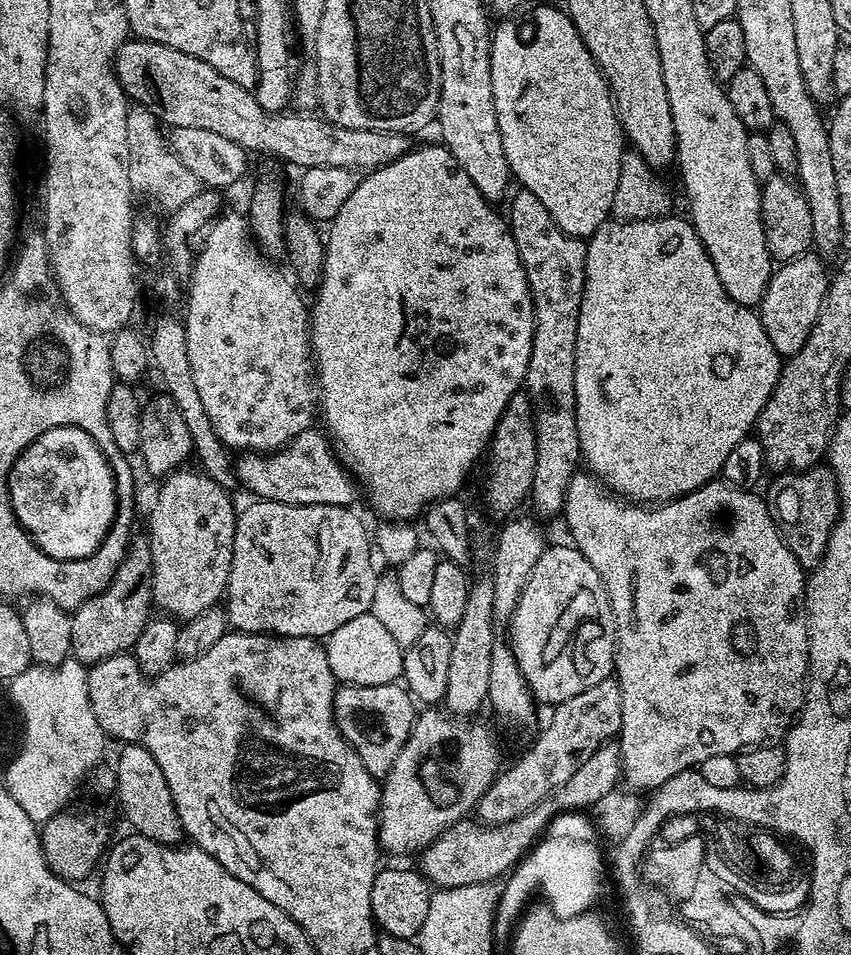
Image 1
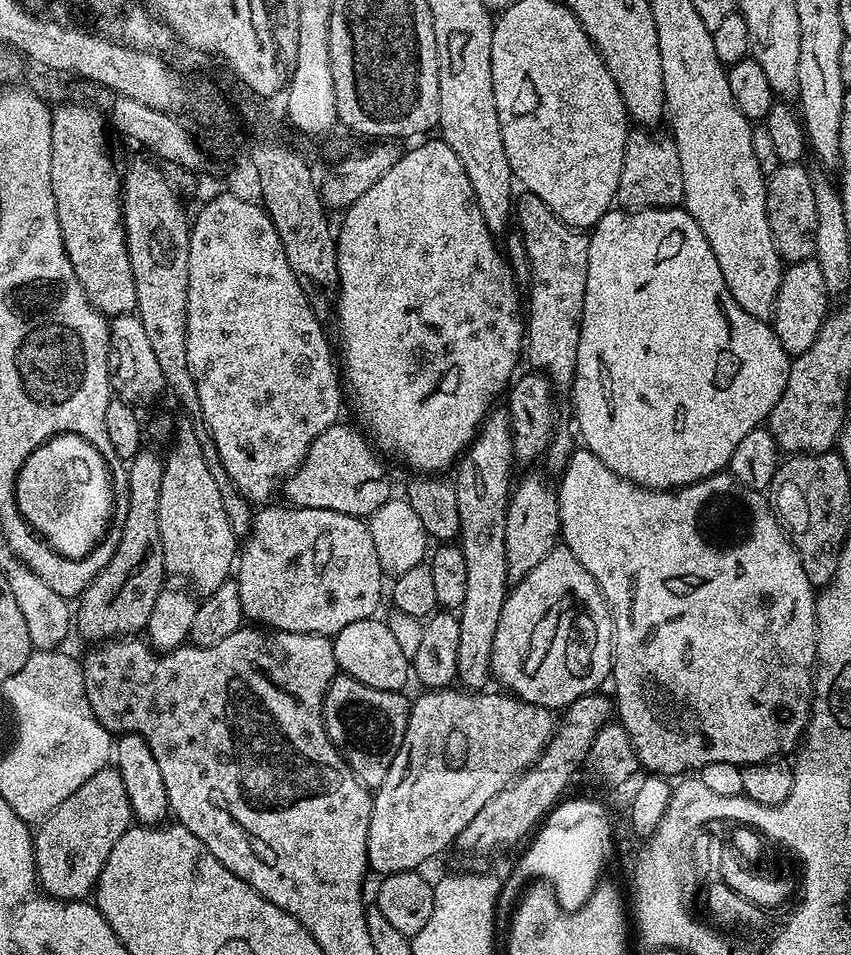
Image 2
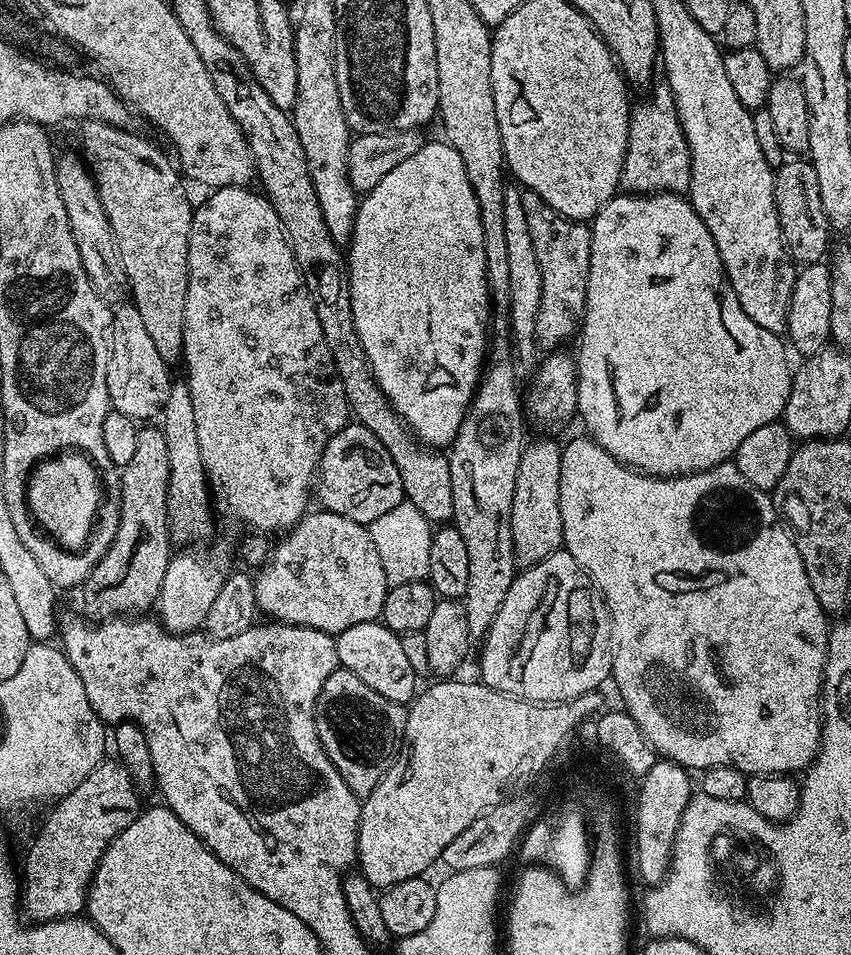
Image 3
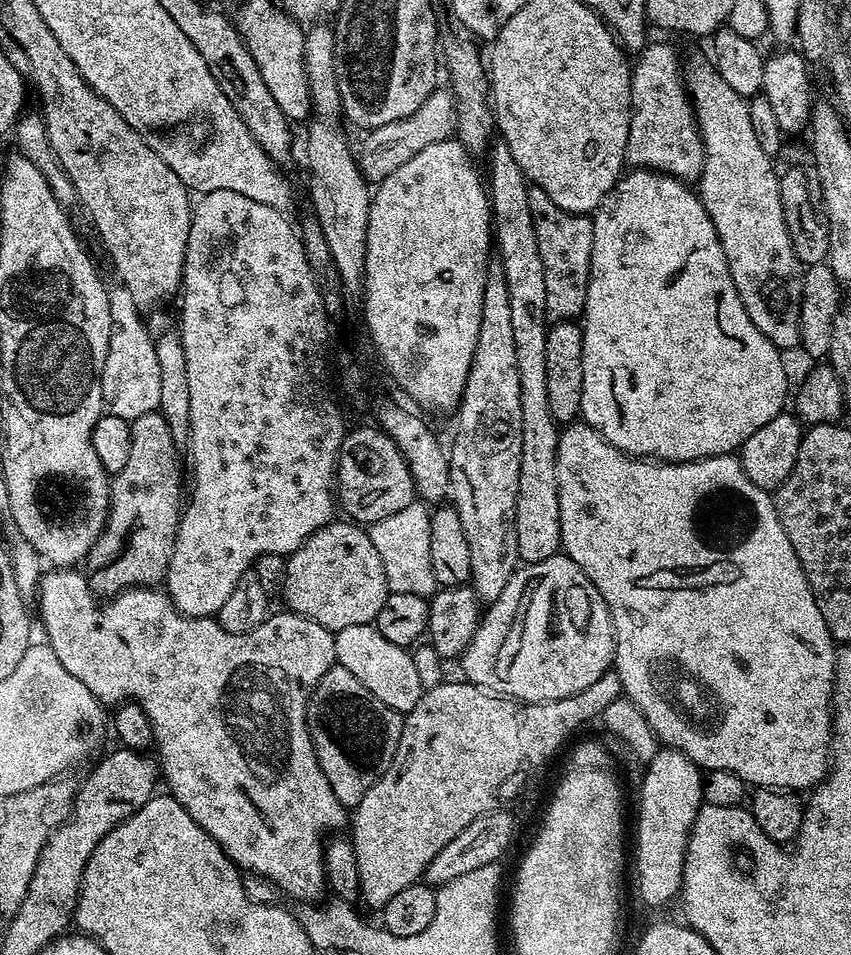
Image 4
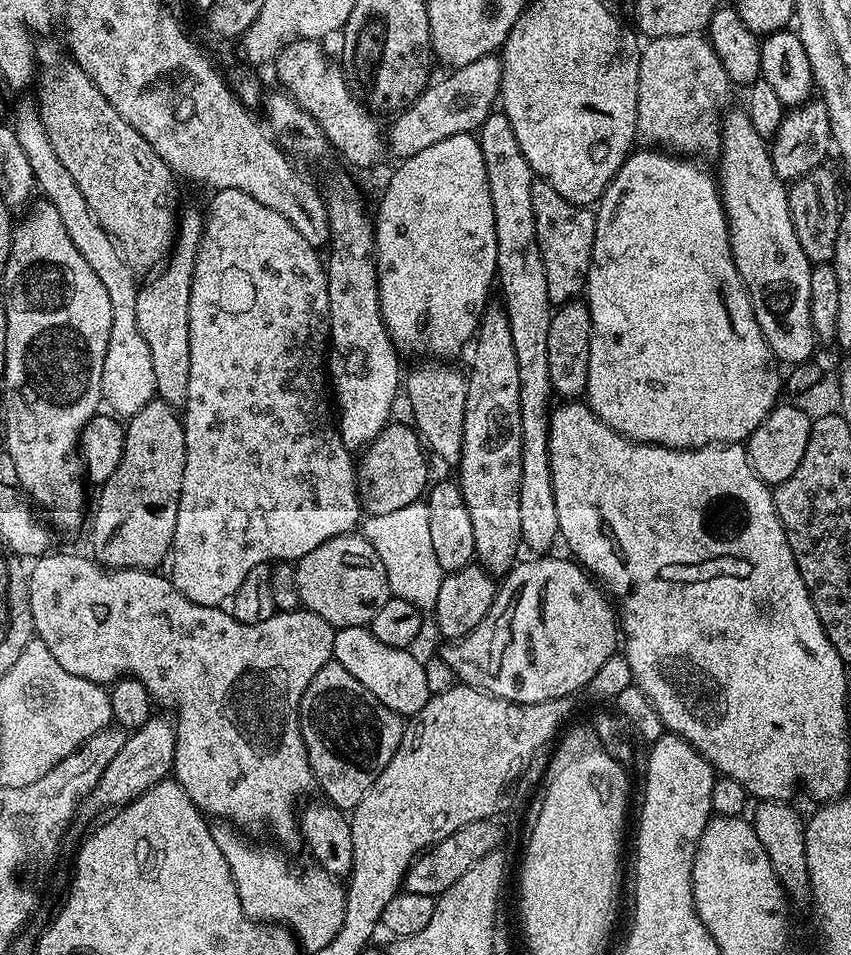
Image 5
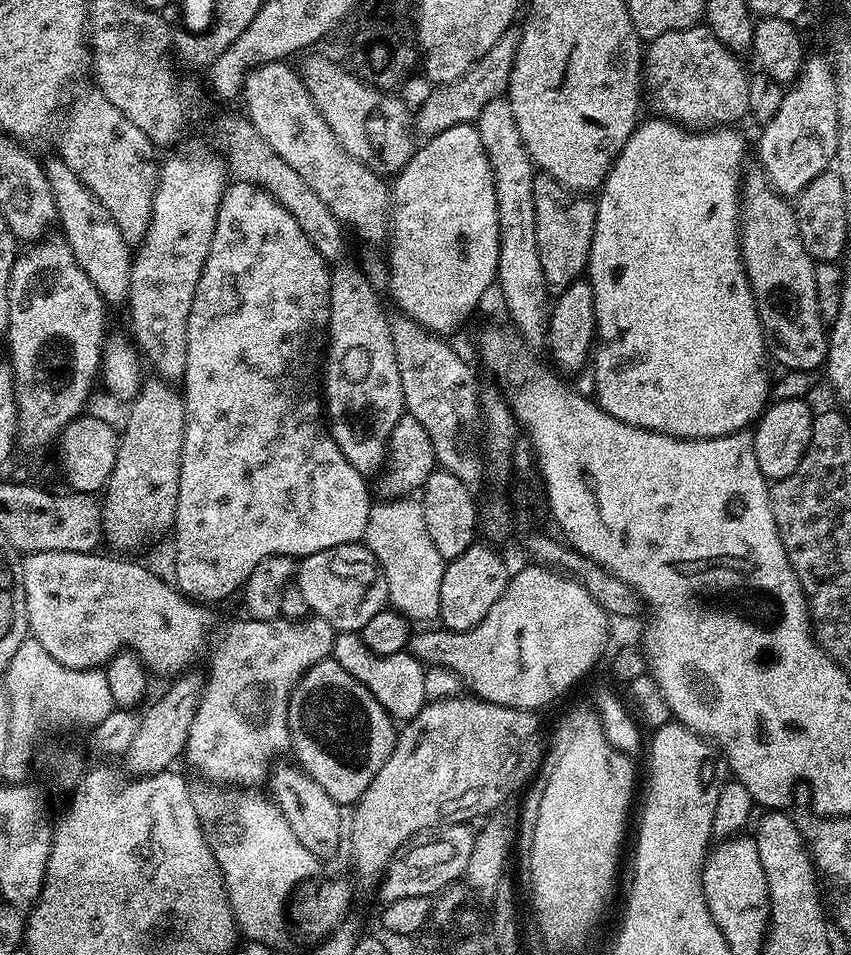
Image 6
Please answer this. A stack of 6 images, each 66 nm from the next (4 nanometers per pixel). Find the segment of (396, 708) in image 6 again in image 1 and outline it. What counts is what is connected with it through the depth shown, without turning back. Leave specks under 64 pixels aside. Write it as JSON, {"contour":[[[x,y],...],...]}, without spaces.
{"contour":[[[370,614],[350,618],[350,622],[338,626],[338,630],[334,630],[326,638],[326,647],[330,658],[330,670],[341,685],[395,684],[404,675],[404,649],[398,642],[394,642],[393,636],[386,631],[386,626],[382,626],[382,622],[378,622],[378,618]]]}

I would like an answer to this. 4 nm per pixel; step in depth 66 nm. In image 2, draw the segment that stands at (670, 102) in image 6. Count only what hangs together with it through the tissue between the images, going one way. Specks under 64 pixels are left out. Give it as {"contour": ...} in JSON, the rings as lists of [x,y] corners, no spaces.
{"contour":[[[632,130],[626,138],[622,158],[622,178],[618,178],[616,200],[625,209],[678,208],[684,202],[682,162],[678,162],[678,146],[671,135],[655,136],[652,130]]]}

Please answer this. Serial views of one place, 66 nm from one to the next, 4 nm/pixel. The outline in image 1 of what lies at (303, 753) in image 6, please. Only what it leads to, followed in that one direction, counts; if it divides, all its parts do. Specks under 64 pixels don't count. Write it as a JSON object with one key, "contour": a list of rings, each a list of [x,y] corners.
{"contour":[[[400,682],[382,686],[345,684],[337,687],[332,709],[338,730],[362,758],[362,766],[374,777],[387,777],[416,724],[418,704],[412,693]]]}

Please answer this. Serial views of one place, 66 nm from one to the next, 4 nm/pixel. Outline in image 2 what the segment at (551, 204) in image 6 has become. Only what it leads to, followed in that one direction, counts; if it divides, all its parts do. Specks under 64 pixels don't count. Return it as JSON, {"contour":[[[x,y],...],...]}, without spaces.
{"contour":[[[521,191],[514,200],[514,216],[520,225],[518,231],[526,246],[528,274],[532,290],[526,296],[526,360],[537,372],[543,372],[552,382],[553,389],[571,389],[576,379],[578,362],[578,338],[582,334],[582,306],[586,302],[586,266],[588,265],[589,233],[571,228],[552,213],[550,206],[538,198],[538,194]]]}

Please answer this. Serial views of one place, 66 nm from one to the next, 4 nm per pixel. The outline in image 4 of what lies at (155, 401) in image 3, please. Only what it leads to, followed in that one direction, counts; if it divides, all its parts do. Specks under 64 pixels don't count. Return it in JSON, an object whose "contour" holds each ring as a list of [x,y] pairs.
{"contour":[[[123,285],[109,291],[111,310],[111,336],[108,343],[106,362],[102,370],[102,394],[105,407],[113,416],[129,422],[143,414],[157,411],[162,391],[162,374],[159,373],[155,337],[148,332],[142,313]]]}

